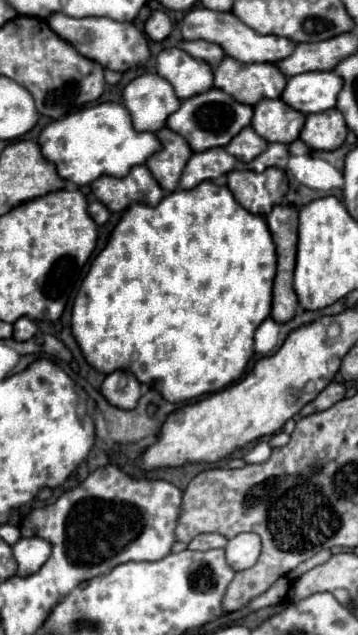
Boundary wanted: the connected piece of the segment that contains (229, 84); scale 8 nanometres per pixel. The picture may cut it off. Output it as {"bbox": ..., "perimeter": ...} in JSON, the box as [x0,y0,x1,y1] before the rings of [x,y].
{"bbox":[213,57,287,105],"perimeter":[[[225,57],[215,69],[213,85],[227,91],[239,103],[255,105],[259,99],[279,99],[287,77],[275,63],[239,63]]]}

